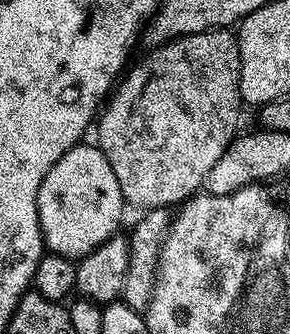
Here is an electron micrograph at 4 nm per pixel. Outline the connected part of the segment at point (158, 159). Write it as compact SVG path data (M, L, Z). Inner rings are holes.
M212 28L200 34L184 34L146 52L135 67L132 65L120 77L97 118L98 148L105 160L109 160L113 176L117 176L124 203L128 207L136 206L139 212L178 207L202 187L209 168L221 158L240 129L241 107L239 44L230 29Z

